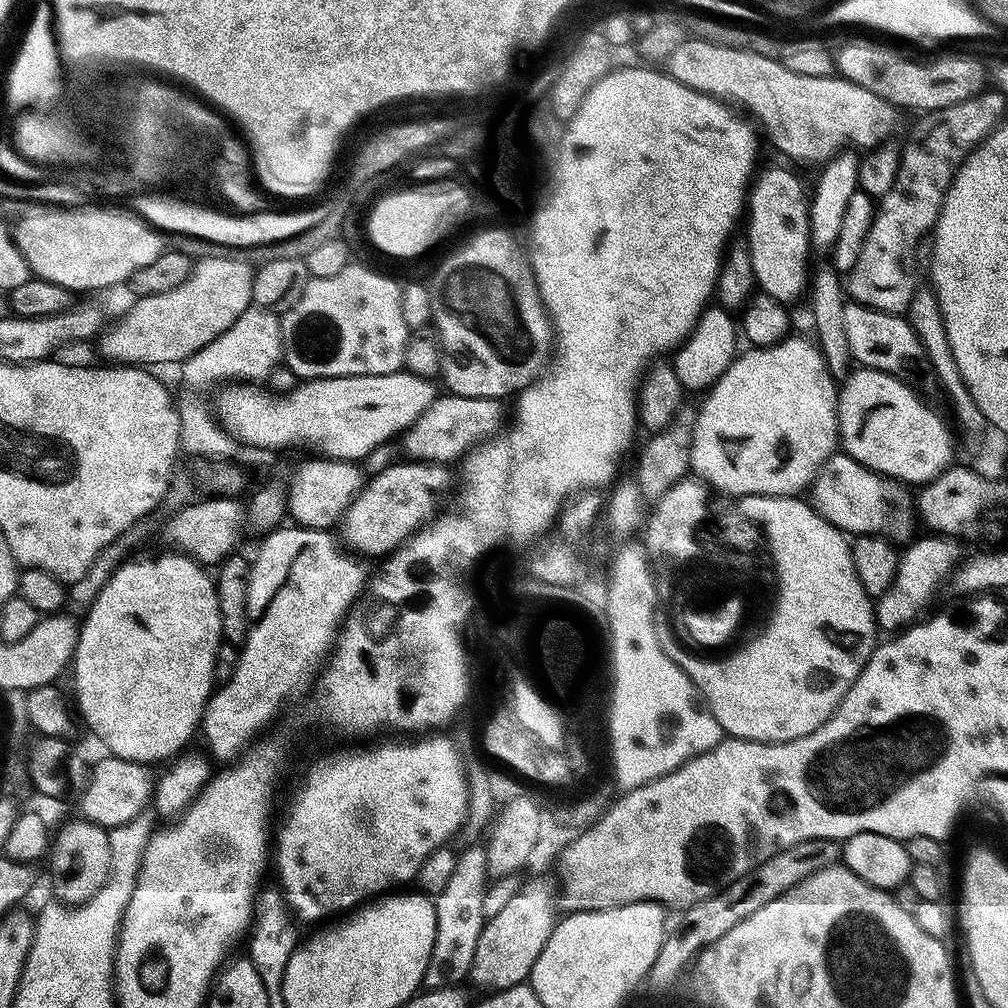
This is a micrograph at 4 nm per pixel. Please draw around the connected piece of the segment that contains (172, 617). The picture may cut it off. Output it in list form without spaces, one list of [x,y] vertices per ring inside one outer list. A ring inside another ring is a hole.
[[[167,554],[168,556],[148,556],[145,560],[132,560],[120,565],[116,569],[116,573],[108,579],[102,586],[100,593],[94,598],[94,602],[86,609],[85,620],[80,624],[80,637],[78,638],[78,646],[76,647],[76,655],[74,657],[74,672],[76,668],[76,704],[80,707],[80,712],[84,715],[86,723],[92,727],[92,732],[101,740],[102,743],[108,747],[107,751],[114,756],[121,756],[123,760],[137,760],[140,764],[147,764],[149,766],[155,765],[155,760],[167,761],[169,758],[175,757],[177,753],[185,747],[184,743],[191,738],[192,735],[197,735],[198,729],[201,727],[204,719],[204,708],[208,704],[208,697],[214,691],[214,677],[216,675],[216,652],[222,643],[222,633],[220,630],[220,611],[218,610],[218,598],[216,597],[216,585],[211,575],[207,576],[205,569],[196,561],[191,560],[189,556],[181,556],[179,554]]]

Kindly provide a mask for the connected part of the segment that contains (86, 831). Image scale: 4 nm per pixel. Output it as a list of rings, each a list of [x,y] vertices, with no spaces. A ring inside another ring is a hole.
[[[75,818],[60,829],[55,829],[47,853],[48,868],[52,871],[52,892],[61,904],[85,904],[102,888],[110,870],[109,829],[100,828],[89,820]]]

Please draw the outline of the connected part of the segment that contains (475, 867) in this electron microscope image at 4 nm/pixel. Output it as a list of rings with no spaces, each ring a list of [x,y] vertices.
[[[468,848],[457,855],[456,865],[447,879],[445,888],[434,896],[436,905],[436,929],[430,962],[424,971],[425,989],[454,988],[469,979],[474,950],[477,949],[479,935],[486,921],[482,902],[490,883],[484,848]]]

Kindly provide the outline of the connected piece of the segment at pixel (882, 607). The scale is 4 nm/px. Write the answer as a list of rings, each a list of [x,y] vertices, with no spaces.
[[[928,534],[925,540],[916,540],[908,549],[903,549],[898,574],[890,590],[886,590],[886,594],[882,594],[874,604],[877,629],[884,631],[885,628],[888,634],[892,634],[911,625],[917,619],[916,611],[939,590],[940,583],[948,575],[949,579],[957,571],[962,560],[960,544],[961,541],[956,538],[949,538],[943,534]]]

